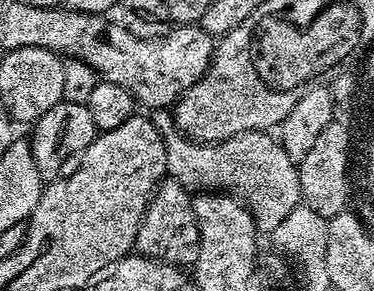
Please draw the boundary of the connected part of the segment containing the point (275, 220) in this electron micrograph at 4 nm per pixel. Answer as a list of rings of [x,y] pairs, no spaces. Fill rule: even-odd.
[[[250,131],[214,145],[200,145],[182,134],[174,134],[166,136],[170,174],[188,189],[234,189],[251,208],[260,232],[276,231],[288,219],[289,213],[304,202],[299,168],[274,134]]]

